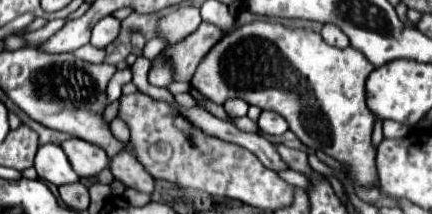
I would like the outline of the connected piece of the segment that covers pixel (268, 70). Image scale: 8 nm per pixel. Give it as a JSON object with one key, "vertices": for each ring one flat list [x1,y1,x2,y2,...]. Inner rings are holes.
{"vertices":[[253,20,227,32,205,54,191,86,215,104,241,98,261,110,281,114,305,146,321,148,331,158,349,164,349,176,363,188,373,188,377,178,375,148,371,146,375,116,365,104,365,80,373,68,359,50,329,46,319,32],[311,108,315,114,309,114]]}

